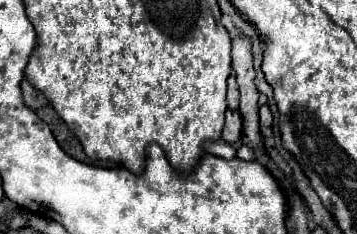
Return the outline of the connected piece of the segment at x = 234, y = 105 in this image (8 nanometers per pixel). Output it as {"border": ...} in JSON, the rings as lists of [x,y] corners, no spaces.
{"border":[[[232,74],[232,76],[228,78],[228,108],[238,110],[238,100],[240,100],[240,94],[238,94],[238,84],[236,84],[236,76]]]}

